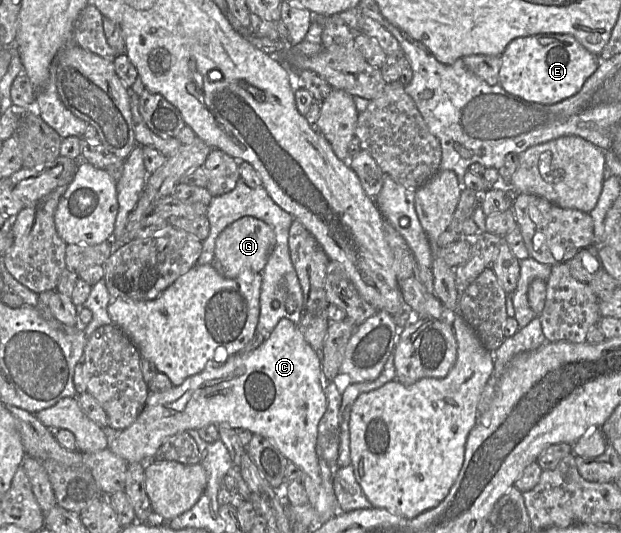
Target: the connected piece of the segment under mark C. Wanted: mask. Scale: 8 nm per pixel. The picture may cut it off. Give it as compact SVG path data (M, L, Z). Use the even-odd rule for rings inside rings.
M282 318L270 336L248 355L230 356L218 367L208 368L185 379L179 386L160 393L149 393L146 404L138 418L121 431L108 448L128 463L146 464L152 460L159 447L169 437L189 429L206 425L227 423L233 429L244 428L271 441L279 451L302 471L302 484L308 500L317 512L329 509L328 497L319 473L316 443L318 425L327 409L327 397L321 387L321 360L319 354L305 340L299 326L288 318Z

